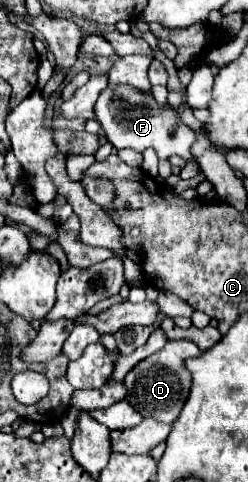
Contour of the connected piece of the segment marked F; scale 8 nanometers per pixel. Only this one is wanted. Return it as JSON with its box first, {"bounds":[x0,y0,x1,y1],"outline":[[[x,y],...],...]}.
{"bounds":[95,84,197,166],"outline":[[[119,84],[117,88],[107,86],[95,104],[95,118],[101,124],[101,130],[105,132],[107,140],[117,148],[131,148],[135,152],[143,152],[145,148],[153,148],[161,160],[167,160],[171,156],[181,156],[187,162],[193,162],[195,166],[197,160],[191,154],[191,146],[197,140],[197,134],[181,122],[179,110],[171,108],[165,104],[163,108],[155,102],[153,94],[145,94],[131,84]]]}

